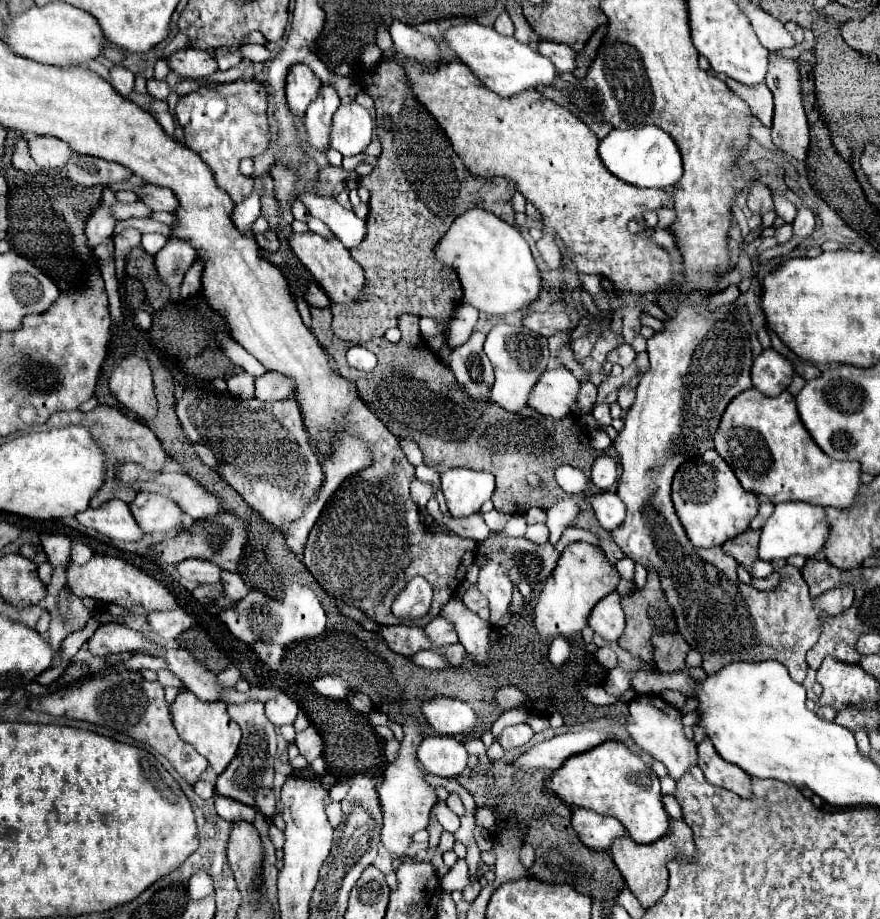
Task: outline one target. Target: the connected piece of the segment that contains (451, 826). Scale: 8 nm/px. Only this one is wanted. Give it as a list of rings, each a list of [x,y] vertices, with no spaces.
[[[435,805],[435,815],[437,815],[437,819],[439,819],[439,823],[443,825],[445,831],[455,833],[459,829],[459,815],[455,815],[449,807]]]

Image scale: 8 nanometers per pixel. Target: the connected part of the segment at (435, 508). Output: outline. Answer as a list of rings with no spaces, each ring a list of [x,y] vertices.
[[[433,495],[427,503],[427,513],[441,525],[445,525],[449,531],[461,535],[461,537],[467,537],[467,539],[473,539],[477,543],[483,543],[489,535],[491,535],[491,529],[485,525],[483,517],[479,513],[475,515],[469,515],[469,517],[461,517],[461,519],[455,519],[455,517],[445,517],[441,515],[439,511],[439,503],[437,503],[437,497]]]

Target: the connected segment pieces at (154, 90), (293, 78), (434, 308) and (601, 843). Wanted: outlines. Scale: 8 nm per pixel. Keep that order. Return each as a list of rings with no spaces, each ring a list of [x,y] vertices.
[[[157,79],[147,81],[147,91],[153,99],[167,99],[171,95],[169,83],[167,81],[157,81]]]
[[[293,65],[287,75],[287,103],[295,117],[303,117],[307,107],[317,99],[317,93],[321,89],[321,81],[315,77],[315,73],[307,65]]]
[[[381,59],[377,63],[377,69],[373,73],[373,85],[367,87],[367,93],[375,99],[375,109],[377,109],[375,133],[381,139],[383,151],[377,159],[377,165],[373,167],[373,173],[359,179],[371,191],[371,201],[369,201],[369,217],[367,217],[367,237],[359,247],[351,249],[351,257],[365,271],[365,289],[363,289],[363,297],[353,303],[329,305],[333,313],[333,333],[343,341],[351,341],[359,345],[373,337],[385,335],[387,329],[397,327],[401,315],[409,313],[417,317],[431,317],[437,321],[439,333],[427,337],[427,343],[433,351],[439,351],[447,339],[447,325],[453,319],[457,307],[461,305],[463,289],[455,269],[449,265],[439,265],[435,257],[435,245],[449,231],[453,221],[461,213],[473,207],[481,207],[489,213],[495,213],[505,223],[515,225],[513,219],[515,211],[511,207],[511,197],[515,193],[515,187],[501,177],[497,179],[475,177],[463,165],[459,155],[453,151],[445,131],[439,127],[435,117],[431,117],[427,107],[417,101],[405,71],[393,59],[389,61]]]
[[[573,807],[573,827],[579,839],[597,853],[611,853],[613,841],[625,835],[625,827],[617,819],[583,807]]]

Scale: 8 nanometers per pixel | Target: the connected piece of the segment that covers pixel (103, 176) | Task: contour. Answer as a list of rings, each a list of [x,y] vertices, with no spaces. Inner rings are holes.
[[[75,155],[69,161],[69,165],[65,165],[65,175],[77,185],[107,187],[113,181],[129,179],[133,173],[119,163],[103,161],[103,159],[89,157],[89,155]]]

